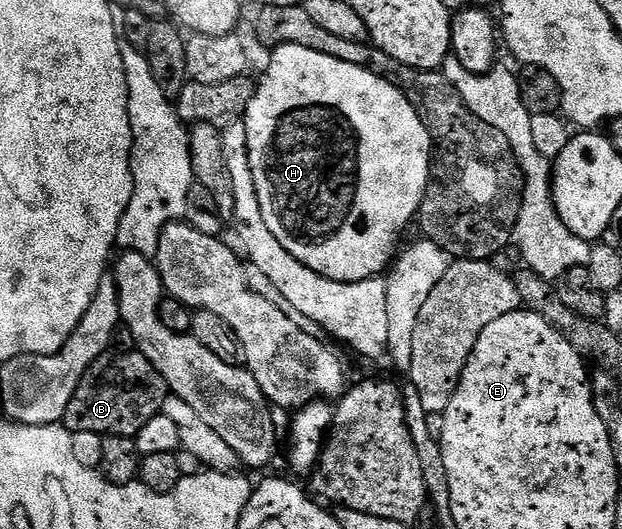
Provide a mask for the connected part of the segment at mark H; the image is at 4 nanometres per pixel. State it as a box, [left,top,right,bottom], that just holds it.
[243,45,433,283]

